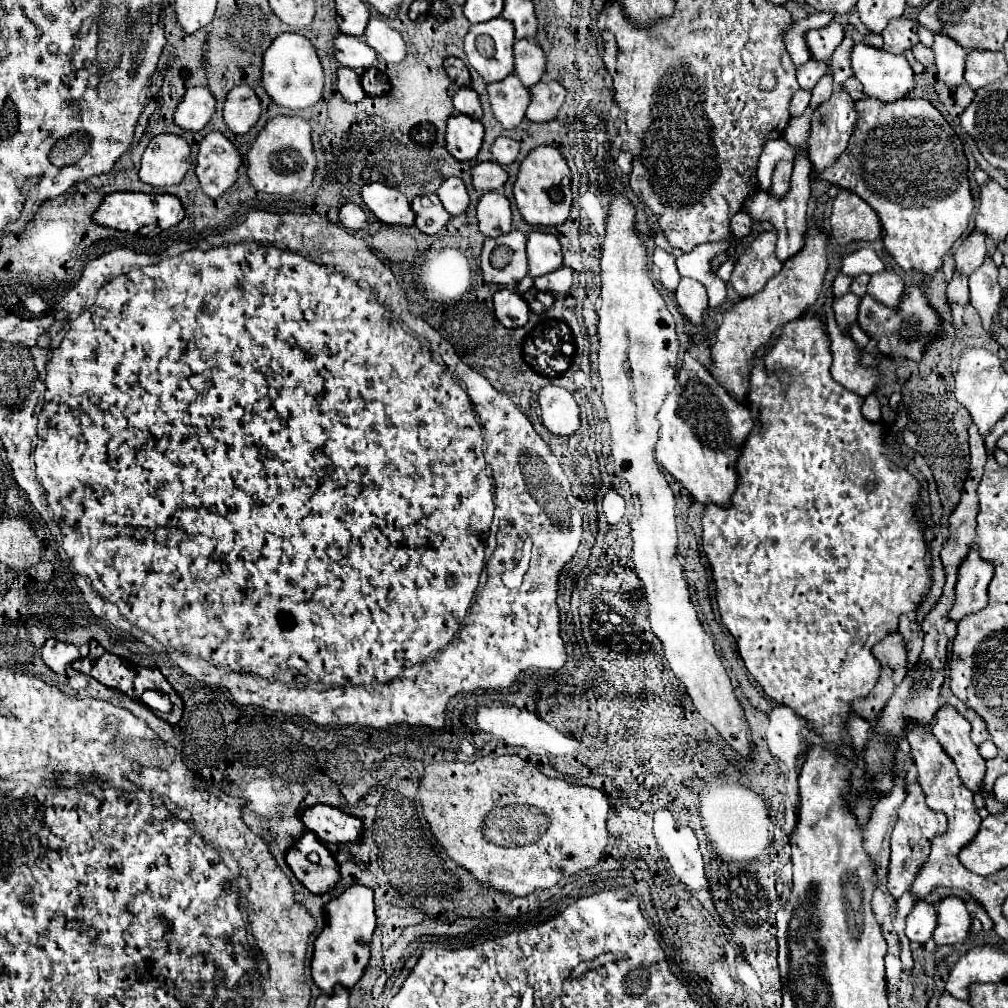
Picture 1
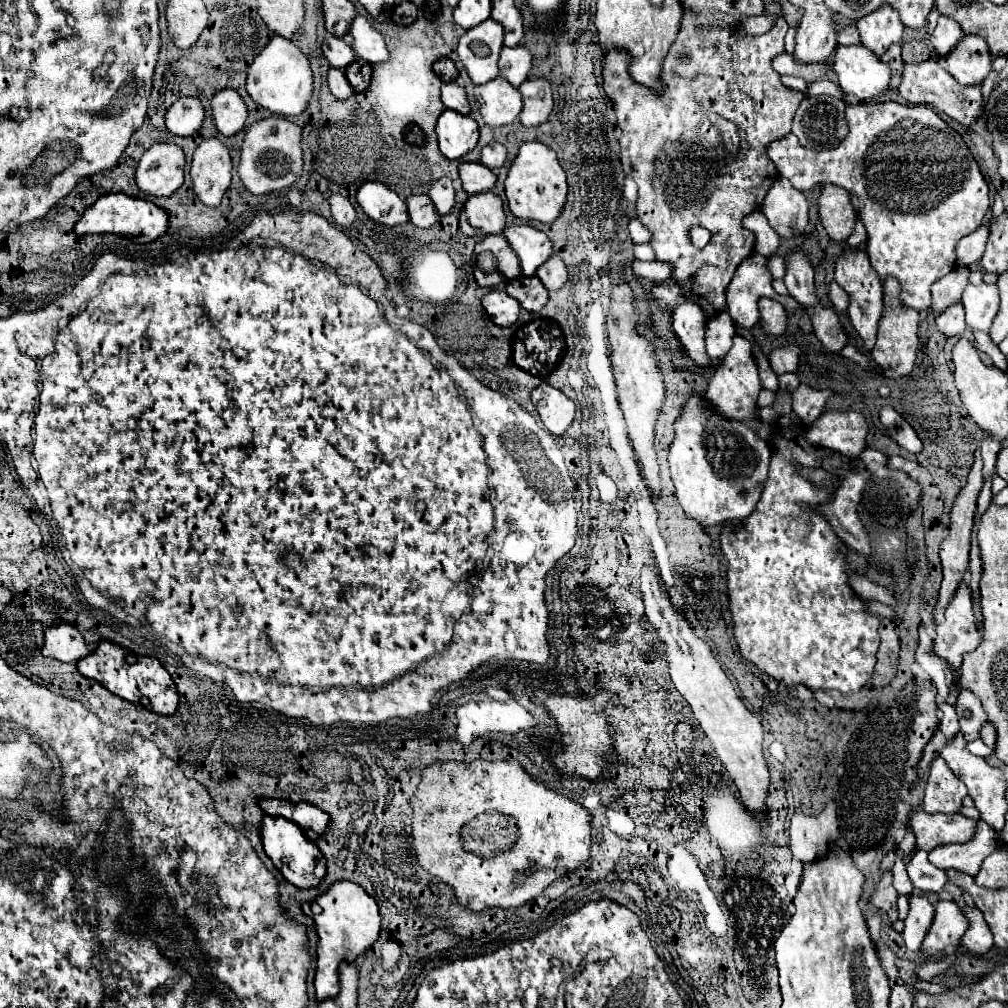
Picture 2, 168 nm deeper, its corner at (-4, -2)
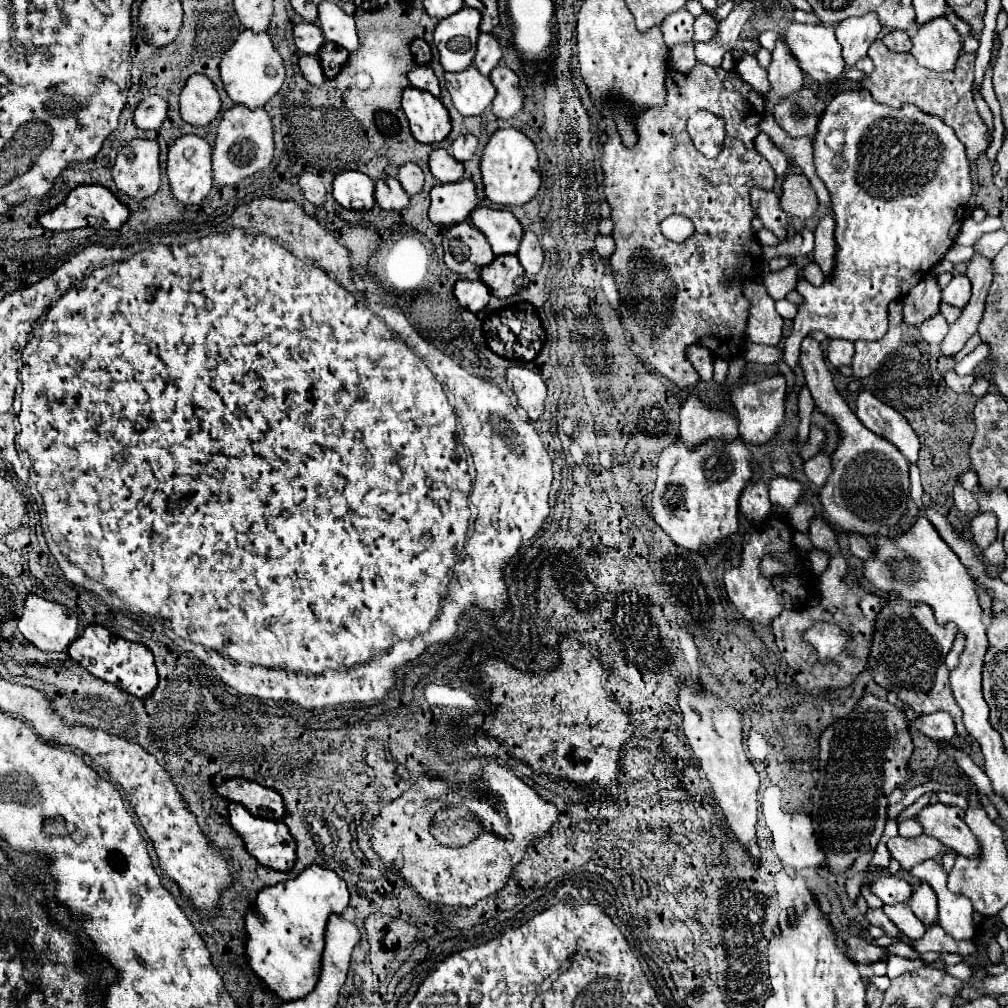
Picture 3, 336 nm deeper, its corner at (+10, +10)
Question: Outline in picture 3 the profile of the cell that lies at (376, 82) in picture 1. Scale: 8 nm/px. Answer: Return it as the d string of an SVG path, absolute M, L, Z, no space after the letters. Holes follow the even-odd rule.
M324 42L320 52L318 52L318 58L320 58L320 64L322 64L324 76L334 78L342 70L344 62L348 60L348 52L342 46L336 46L332 42Z

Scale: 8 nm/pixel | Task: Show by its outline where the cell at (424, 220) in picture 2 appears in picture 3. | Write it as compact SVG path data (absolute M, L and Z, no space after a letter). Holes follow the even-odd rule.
M382 178L374 182L374 200L382 210L402 210L410 204L408 194L400 190L400 182L396 178Z

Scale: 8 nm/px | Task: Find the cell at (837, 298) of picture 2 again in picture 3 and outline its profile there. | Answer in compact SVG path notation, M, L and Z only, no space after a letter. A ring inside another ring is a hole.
M810 262L808 266L804 266L802 276L804 276L810 284L816 284L816 286L820 286L820 284L824 282L824 274L822 274L822 270L820 270L820 266L818 266L816 262Z

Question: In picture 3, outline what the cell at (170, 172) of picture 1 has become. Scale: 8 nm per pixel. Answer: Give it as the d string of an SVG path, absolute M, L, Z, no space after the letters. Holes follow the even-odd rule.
M134 138L116 156L112 178L116 188L134 200L152 196L160 186L158 142Z

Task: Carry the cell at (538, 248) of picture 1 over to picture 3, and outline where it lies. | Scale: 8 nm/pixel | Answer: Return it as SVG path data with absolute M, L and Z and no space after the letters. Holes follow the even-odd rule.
M476 206L470 212L470 222L476 228L480 228L480 232L486 236L496 256L516 254L516 246L520 246L520 234L524 230L508 210Z

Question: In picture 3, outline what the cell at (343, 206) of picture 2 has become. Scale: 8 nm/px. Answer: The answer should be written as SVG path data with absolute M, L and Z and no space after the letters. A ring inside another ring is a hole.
M312 172L298 174L298 184L300 184L300 188L304 192L304 198L308 202L312 202L314 206L322 206L324 204L324 198L326 198L324 184L316 174L312 174Z

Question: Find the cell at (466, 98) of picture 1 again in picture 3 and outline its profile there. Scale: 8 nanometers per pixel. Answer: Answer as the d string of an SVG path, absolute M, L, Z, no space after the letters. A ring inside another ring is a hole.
M416 66L412 68L406 78L410 80L410 86L414 88L420 88L420 90L426 90L430 92L432 96L440 98L440 86L438 86L438 78L434 76L432 68L430 66Z

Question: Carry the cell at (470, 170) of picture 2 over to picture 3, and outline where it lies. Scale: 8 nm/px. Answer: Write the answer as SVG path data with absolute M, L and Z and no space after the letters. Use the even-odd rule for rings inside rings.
M438 148L438 150L432 150L430 156L428 156L428 166L430 166L430 172L432 176L438 180L438 182L456 182L460 178L464 178L464 166L460 162L456 162L446 150Z

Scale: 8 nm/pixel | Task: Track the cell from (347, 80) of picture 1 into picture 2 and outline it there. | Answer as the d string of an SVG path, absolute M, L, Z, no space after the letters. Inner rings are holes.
M330 68L330 72L328 72L328 86L330 86L332 94L338 100L348 100L354 94L344 70L338 70L338 68Z

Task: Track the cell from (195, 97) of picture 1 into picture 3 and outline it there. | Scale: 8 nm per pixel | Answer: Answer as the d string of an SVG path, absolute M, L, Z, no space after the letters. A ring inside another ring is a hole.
M146 96L134 110L134 124L140 130L158 130L168 114L168 104L162 96Z

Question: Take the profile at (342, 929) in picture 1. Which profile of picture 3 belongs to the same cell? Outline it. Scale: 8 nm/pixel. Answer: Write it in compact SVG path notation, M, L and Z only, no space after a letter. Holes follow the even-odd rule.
M312 864L296 878L266 886L258 892L248 916L246 928L246 960L250 970L262 980L268 992L280 1000L298 1000L310 994L318 982L320 958L324 950L324 928L330 914L342 914L350 894L346 882L336 872Z

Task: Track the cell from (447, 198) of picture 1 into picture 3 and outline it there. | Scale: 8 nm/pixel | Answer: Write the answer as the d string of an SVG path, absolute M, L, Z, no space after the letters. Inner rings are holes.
M408 162L398 168L398 182L408 194L418 194L422 192L422 186L424 186L424 174L418 164Z

